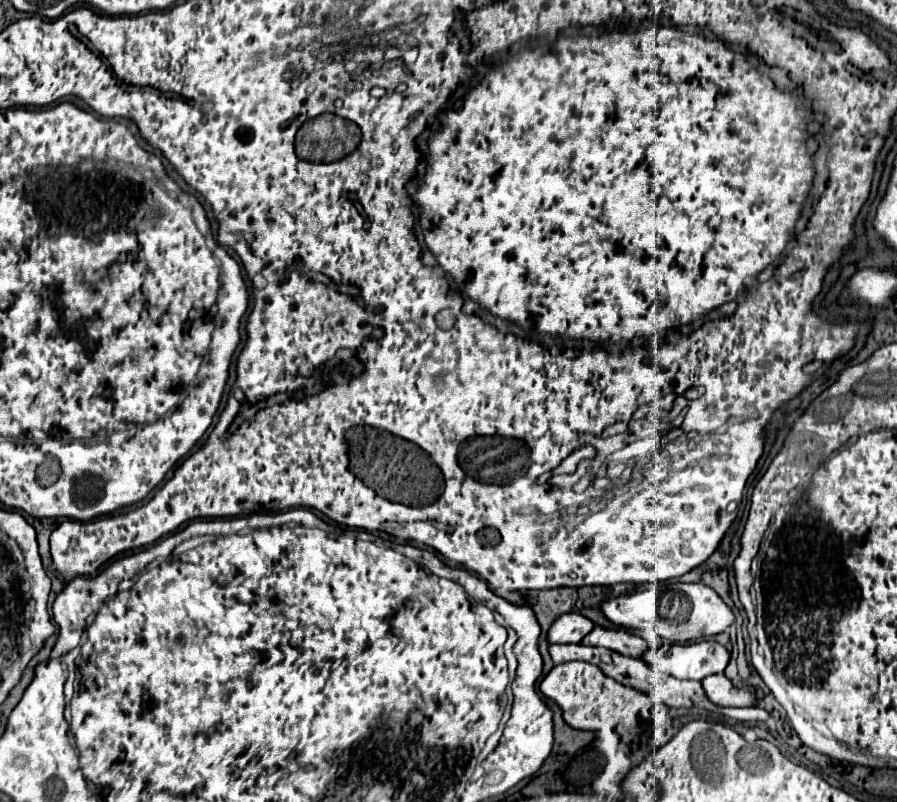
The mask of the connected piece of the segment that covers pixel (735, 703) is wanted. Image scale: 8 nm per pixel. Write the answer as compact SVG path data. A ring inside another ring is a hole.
M723 673L705 677L703 689L705 689L709 701L719 707L757 707L759 705L757 697L753 693L749 693L745 689L739 691Z

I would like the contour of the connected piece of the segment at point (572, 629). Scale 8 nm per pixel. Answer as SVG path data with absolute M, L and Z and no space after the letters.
M565 613L561 615L549 629L551 643L581 643L587 633L595 627L593 621L579 613Z

